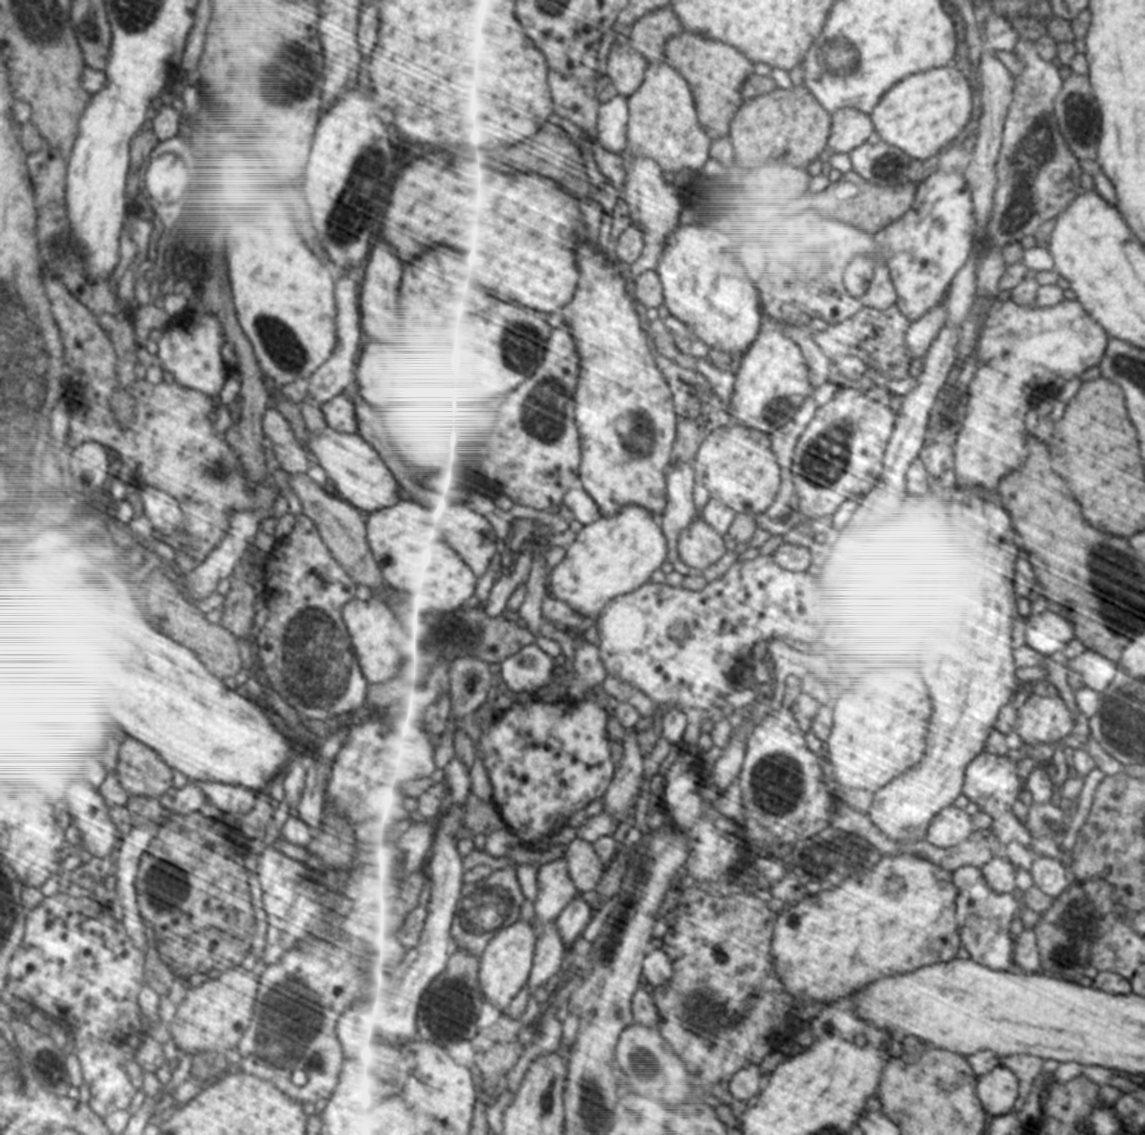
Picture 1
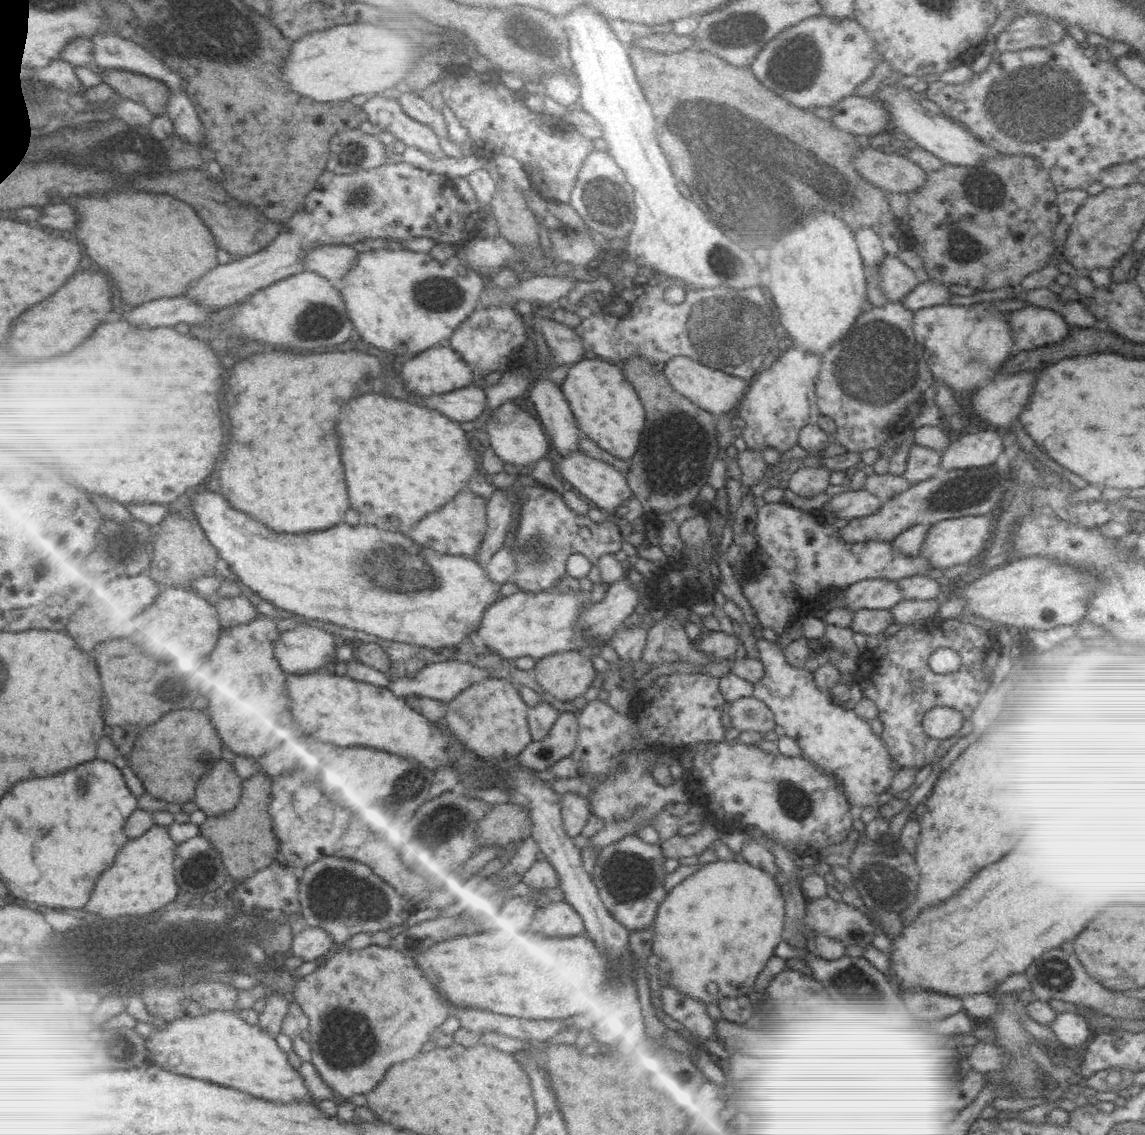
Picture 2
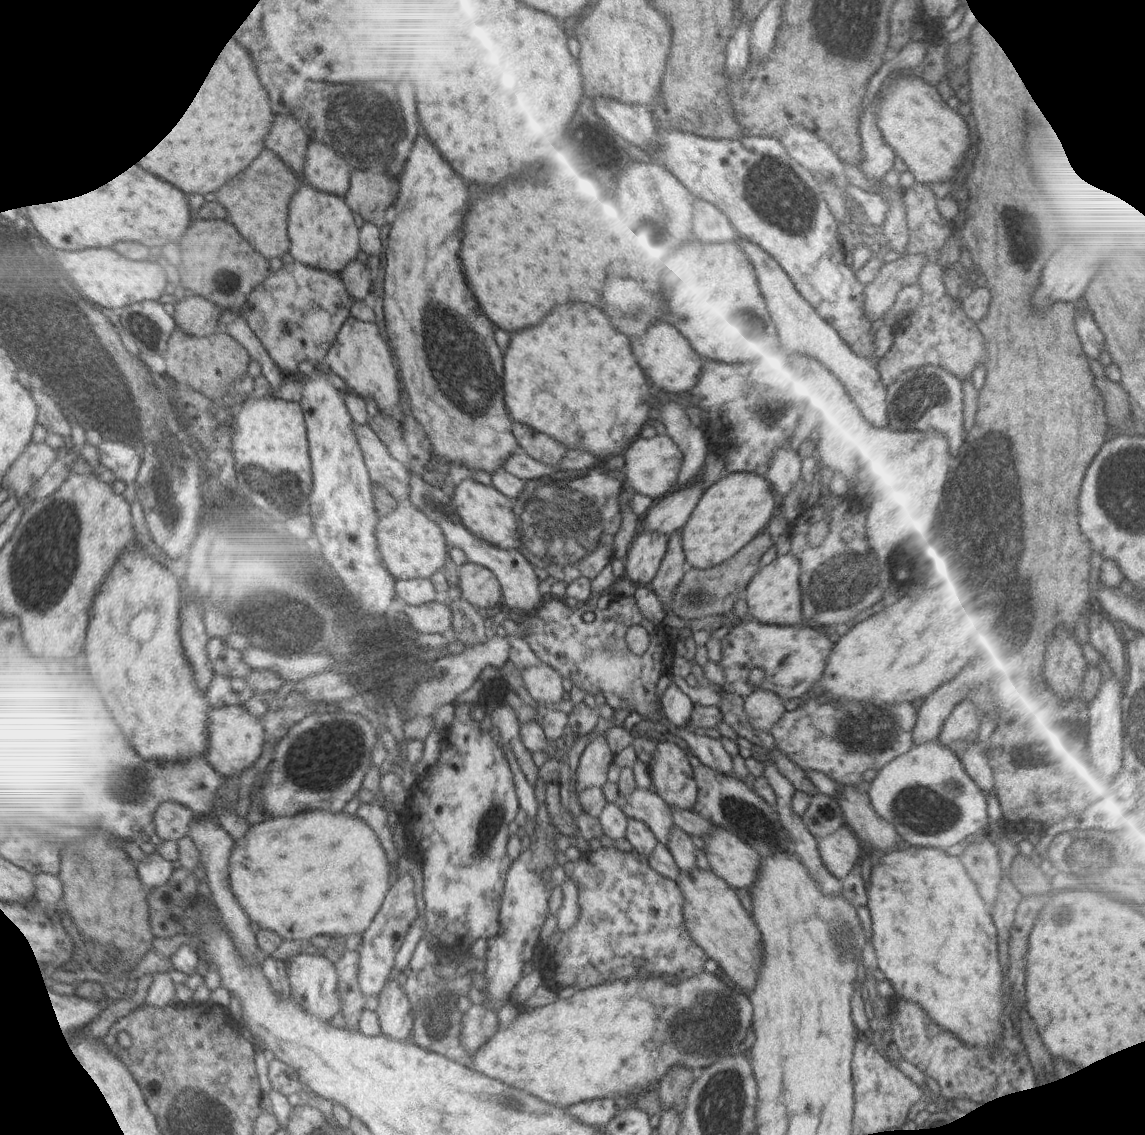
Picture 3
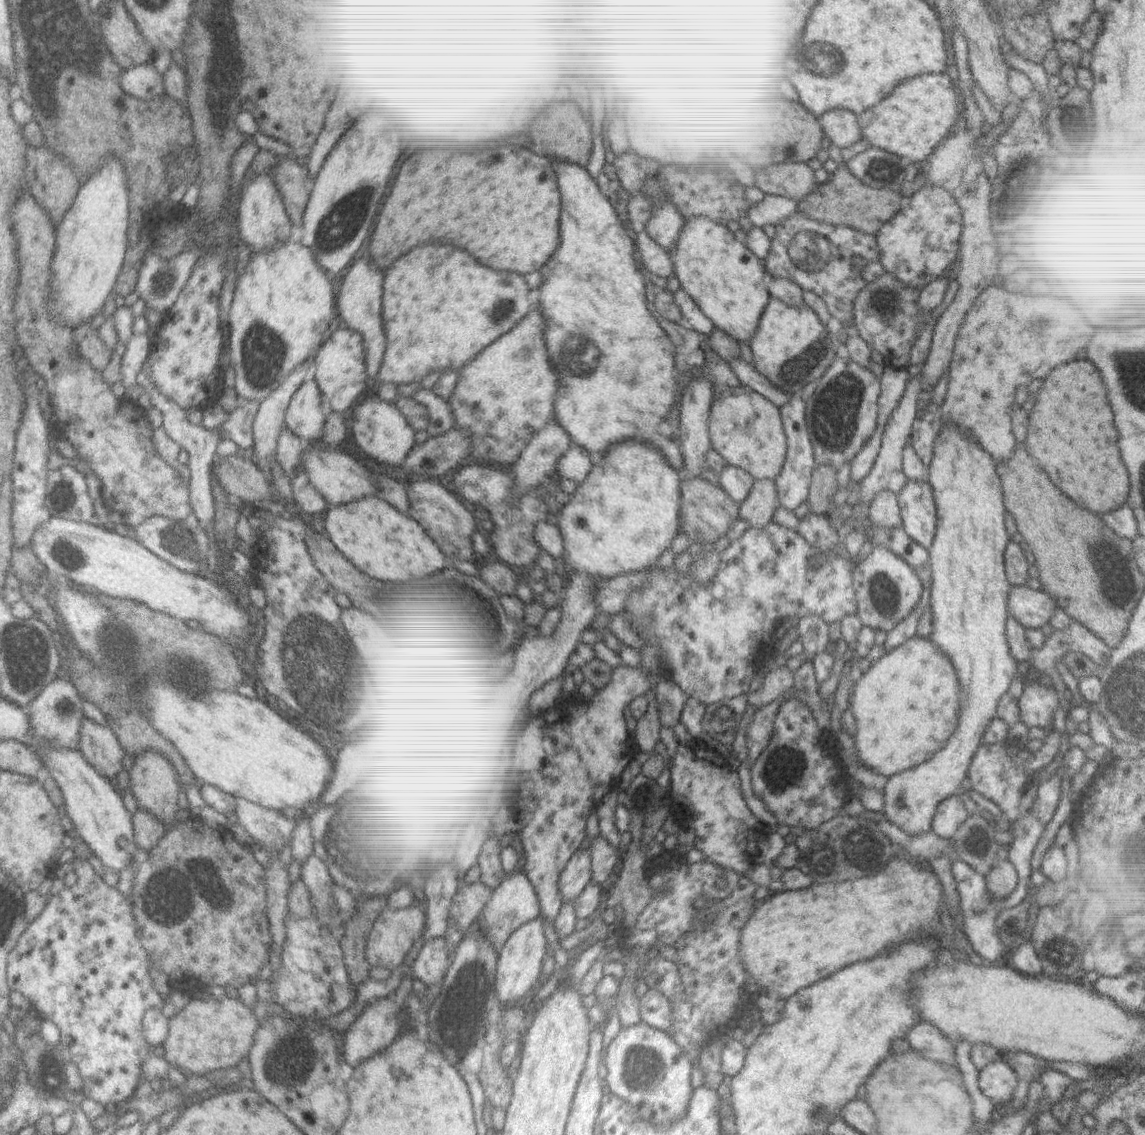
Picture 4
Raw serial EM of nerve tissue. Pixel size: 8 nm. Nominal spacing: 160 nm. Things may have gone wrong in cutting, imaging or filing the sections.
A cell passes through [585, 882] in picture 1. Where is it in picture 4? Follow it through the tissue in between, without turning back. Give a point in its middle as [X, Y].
[602, 859]

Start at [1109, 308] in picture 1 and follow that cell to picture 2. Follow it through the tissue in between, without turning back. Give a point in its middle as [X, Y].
[221, 1047]

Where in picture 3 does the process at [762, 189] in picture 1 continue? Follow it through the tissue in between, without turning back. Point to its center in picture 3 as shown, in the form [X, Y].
[197, 315]

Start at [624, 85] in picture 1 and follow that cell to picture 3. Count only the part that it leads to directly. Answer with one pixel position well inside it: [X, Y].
[325, 169]

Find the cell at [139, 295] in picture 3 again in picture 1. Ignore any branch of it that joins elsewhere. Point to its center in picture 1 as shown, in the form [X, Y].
[924, 111]

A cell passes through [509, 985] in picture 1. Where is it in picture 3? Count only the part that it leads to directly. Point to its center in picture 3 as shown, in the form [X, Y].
[736, 860]

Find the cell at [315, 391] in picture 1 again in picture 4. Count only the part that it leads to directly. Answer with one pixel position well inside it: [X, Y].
[269, 421]

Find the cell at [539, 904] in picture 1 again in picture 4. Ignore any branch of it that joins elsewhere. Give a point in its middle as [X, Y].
[574, 877]

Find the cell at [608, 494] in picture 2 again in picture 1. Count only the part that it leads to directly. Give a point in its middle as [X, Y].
[464, 530]

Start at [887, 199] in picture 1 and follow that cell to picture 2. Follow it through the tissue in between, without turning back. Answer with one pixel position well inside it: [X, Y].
[246, 839]

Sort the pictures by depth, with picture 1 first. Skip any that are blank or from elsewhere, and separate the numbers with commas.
1, 4, 2, 3

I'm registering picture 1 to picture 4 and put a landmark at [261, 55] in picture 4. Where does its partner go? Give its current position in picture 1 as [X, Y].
[241, 71]

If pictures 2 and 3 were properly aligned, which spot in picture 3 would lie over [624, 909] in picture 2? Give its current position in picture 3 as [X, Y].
[293, 772]

